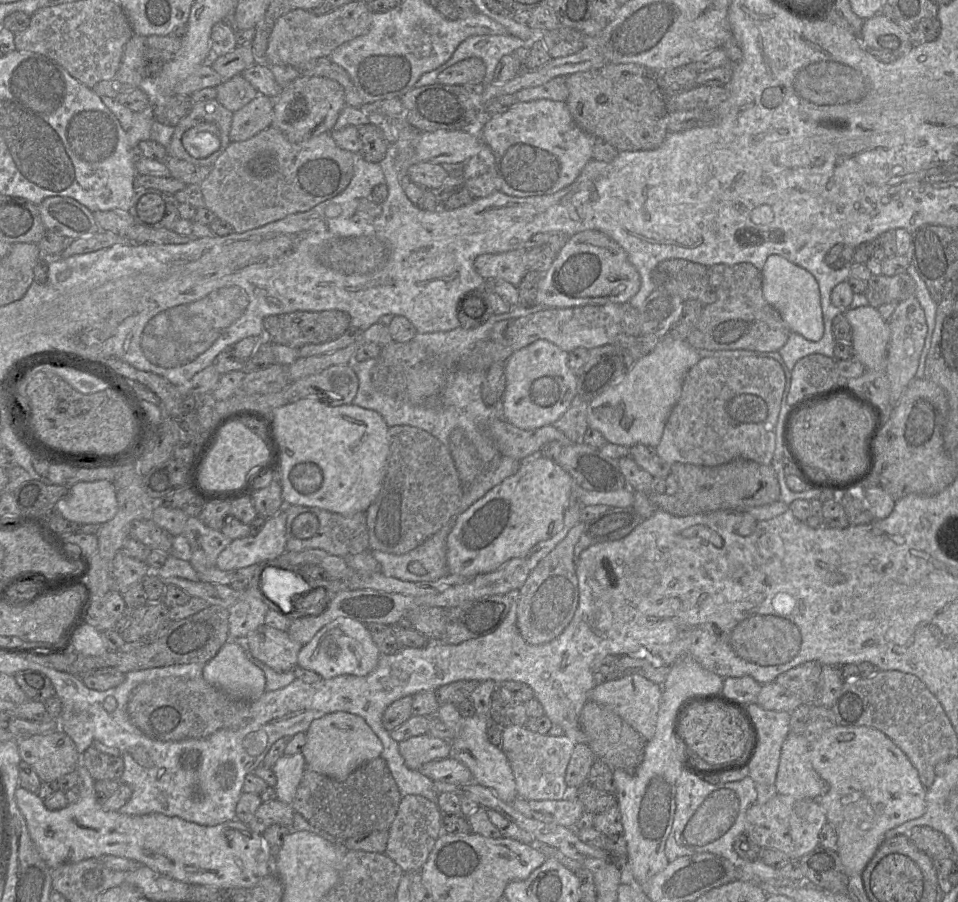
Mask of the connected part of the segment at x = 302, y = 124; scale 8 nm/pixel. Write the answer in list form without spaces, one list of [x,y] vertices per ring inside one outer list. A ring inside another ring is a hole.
[[[300,75],[282,87],[274,99],[271,126],[279,130],[290,142],[303,142],[333,130],[345,105],[344,89],[338,82],[326,77]]]

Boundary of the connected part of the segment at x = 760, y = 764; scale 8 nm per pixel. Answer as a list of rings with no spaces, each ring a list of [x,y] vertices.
[[[756,703],[748,705],[748,713],[759,736],[749,776],[757,791],[756,803],[763,804],[777,793],[775,781],[782,745],[790,733],[790,713],[765,710]]]

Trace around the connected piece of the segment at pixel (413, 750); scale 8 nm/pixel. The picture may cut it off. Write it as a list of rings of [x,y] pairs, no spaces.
[[[424,734],[399,743],[399,752],[405,764],[412,770],[433,760],[442,760],[450,755],[451,741]]]

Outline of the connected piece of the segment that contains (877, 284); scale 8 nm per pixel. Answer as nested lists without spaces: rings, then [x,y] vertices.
[[[908,272],[887,276],[871,275],[864,292],[869,305],[878,308],[892,301],[903,301],[915,296],[916,283]]]

